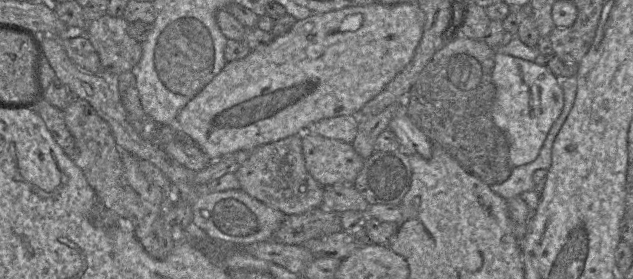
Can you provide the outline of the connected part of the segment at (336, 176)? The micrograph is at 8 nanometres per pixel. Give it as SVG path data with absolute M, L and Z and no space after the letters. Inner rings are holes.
M302 134L302 149L309 174L323 187L330 185L353 185L365 160L355 151L352 143L317 134Z

